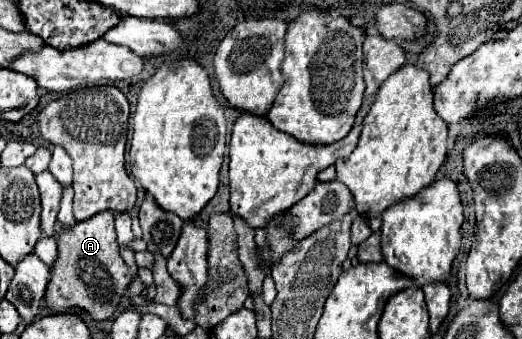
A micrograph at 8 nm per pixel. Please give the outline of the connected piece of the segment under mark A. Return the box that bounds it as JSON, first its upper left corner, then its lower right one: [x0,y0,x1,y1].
[44,211,130,321]

